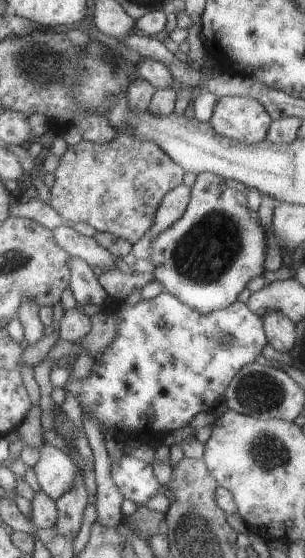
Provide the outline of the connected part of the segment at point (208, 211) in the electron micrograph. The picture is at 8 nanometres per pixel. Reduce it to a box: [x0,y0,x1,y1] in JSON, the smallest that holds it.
[147,172,265,314]

